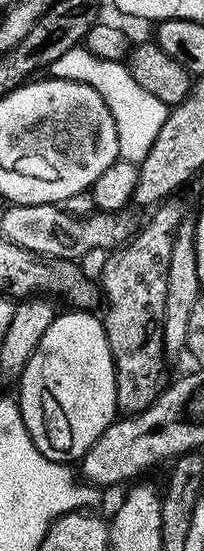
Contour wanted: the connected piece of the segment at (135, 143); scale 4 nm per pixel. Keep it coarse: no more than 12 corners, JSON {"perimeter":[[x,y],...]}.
{"perimeter":[[71,49],[66,81],[98,91],[118,131],[119,160],[150,155],[170,109],[124,61]]}

